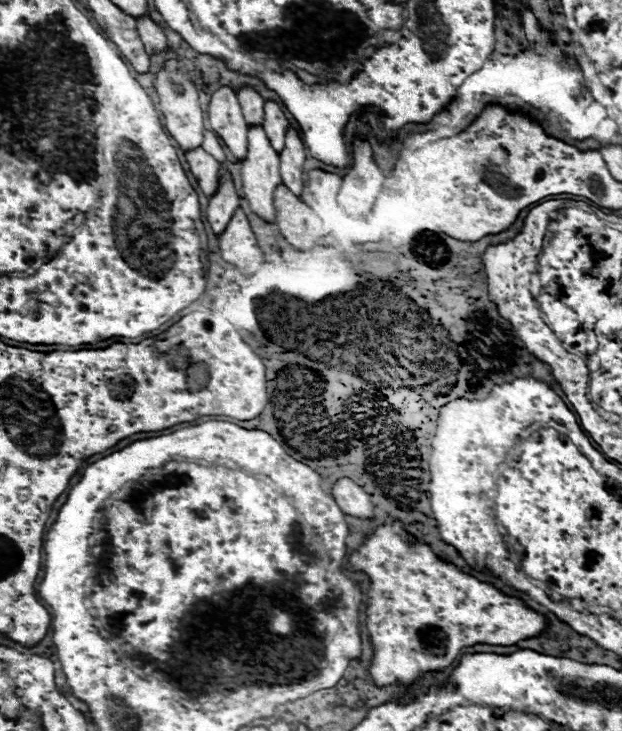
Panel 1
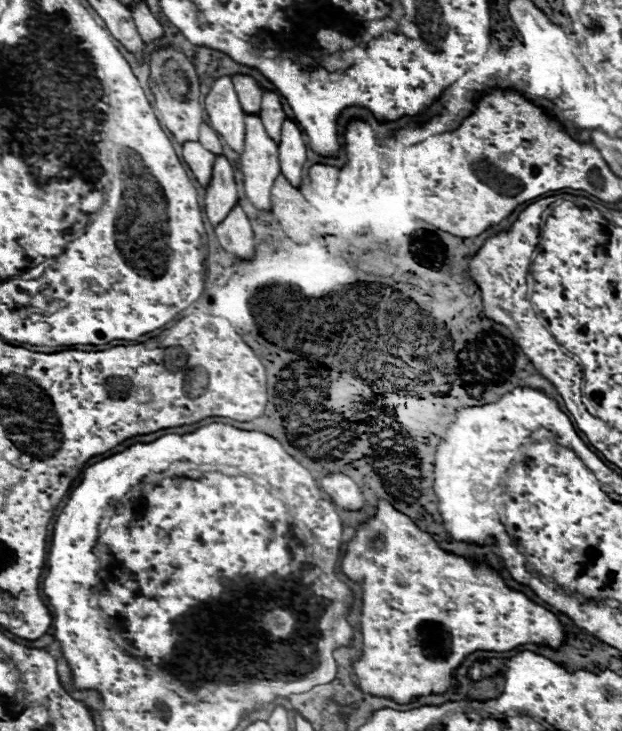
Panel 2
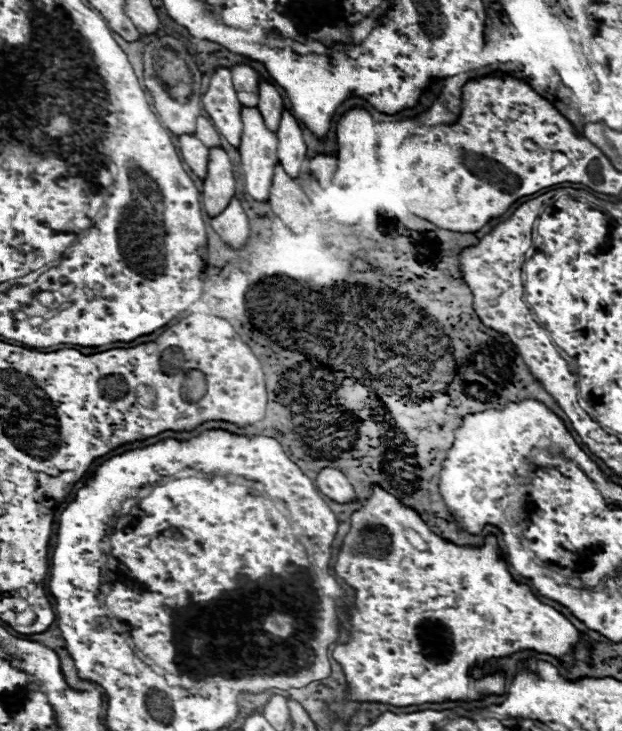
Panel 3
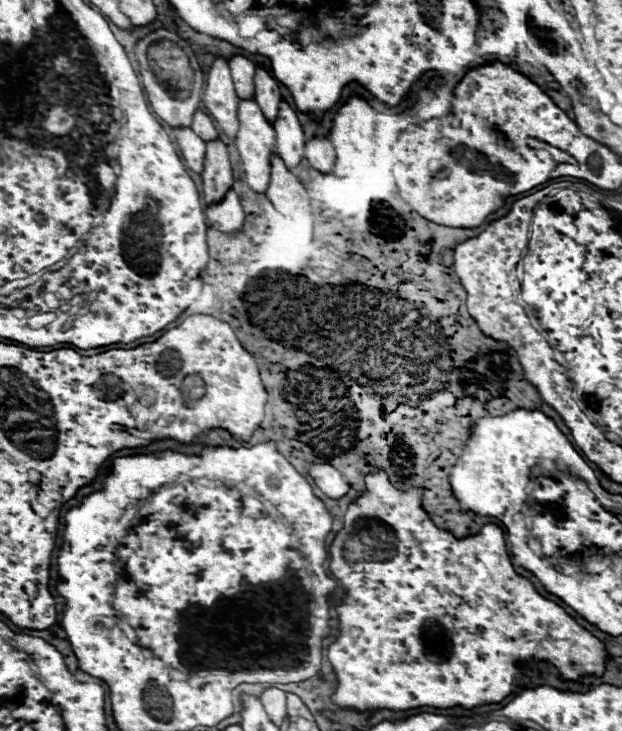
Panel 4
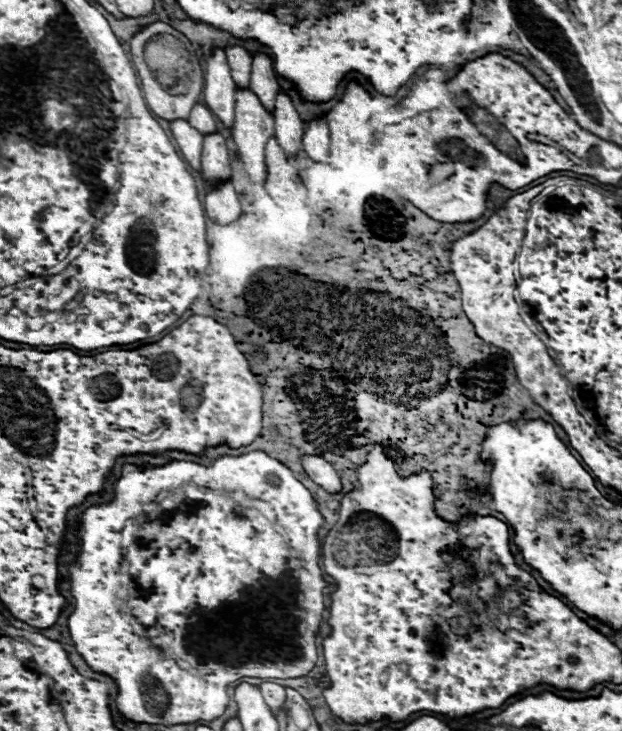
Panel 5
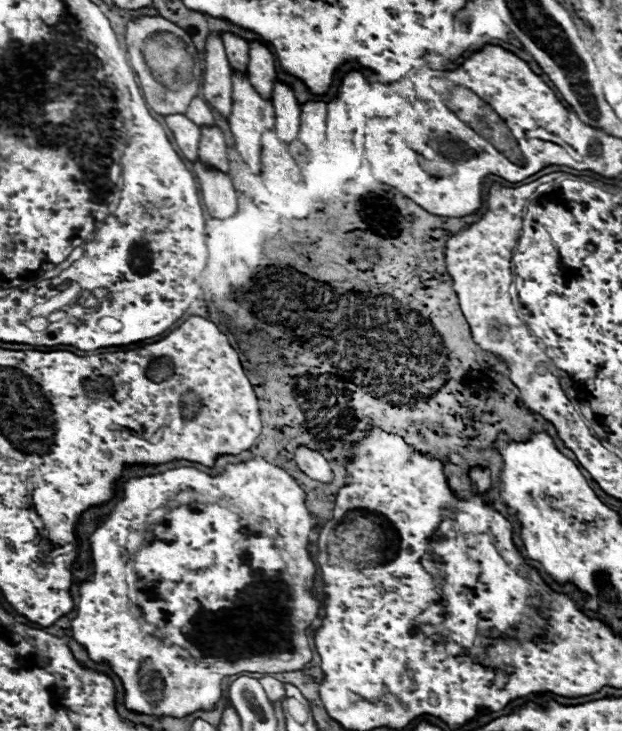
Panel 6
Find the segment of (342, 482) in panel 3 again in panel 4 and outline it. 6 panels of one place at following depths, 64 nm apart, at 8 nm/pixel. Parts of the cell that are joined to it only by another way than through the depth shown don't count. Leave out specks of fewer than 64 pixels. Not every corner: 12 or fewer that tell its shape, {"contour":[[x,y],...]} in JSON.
{"contour":[[314,464],[314,484],[334,500],[348,494],[350,484],[330,464]]}

